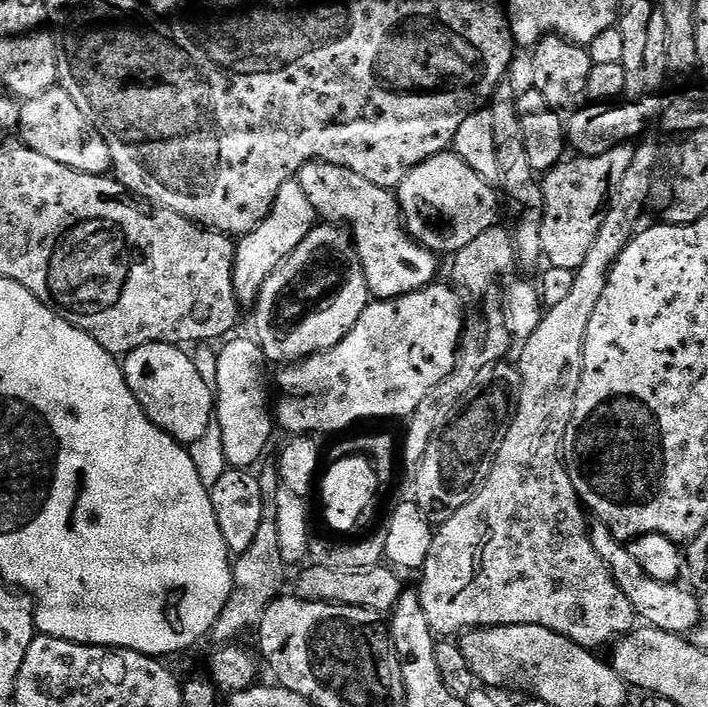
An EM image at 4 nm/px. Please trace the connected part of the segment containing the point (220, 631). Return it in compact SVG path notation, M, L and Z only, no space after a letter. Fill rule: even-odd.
M265 457L259 464L256 470L259 478L259 485L262 493L262 520L261 525L258 526L256 537L253 542L250 542L250 547L242 553L239 553L233 561L232 567L232 590L231 595L227 599L227 604L223 608L222 614L215 620L215 624L212 627L211 637L216 638L217 643L225 644L235 641L238 634L248 629L250 626L255 627L261 617L264 615L265 610L269 607L273 600L279 597L279 594L283 591L282 584L284 582L284 571L286 571L286 565L281 554L281 543L278 539L277 528L277 494L281 491L280 487L280 475L277 472L277 464L273 457Z

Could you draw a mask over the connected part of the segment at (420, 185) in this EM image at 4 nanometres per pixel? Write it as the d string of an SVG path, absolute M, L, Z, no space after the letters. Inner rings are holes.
M455 151L439 152L434 158L414 166L402 178L394 195L400 204L400 215L408 235L437 254L454 254L462 246L470 246L478 234L497 227L496 192Z

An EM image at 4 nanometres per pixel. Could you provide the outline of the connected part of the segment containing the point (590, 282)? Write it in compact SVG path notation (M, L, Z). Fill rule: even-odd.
M646 139L635 145L634 158L626 174L622 174L620 181L612 187L602 230L598 230L598 238L594 238L594 246L590 246L582 266L575 269L570 290L558 306L547 309L541 315L538 330L523 341L514 411L487 465L486 475L464 504L443 521L445 524L440 529L437 527L433 531L426 562L418 572L420 602L433 633L460 634L474 628L529 624L546 626L546 630L554 630L578 646L598 650L602 644L627 635L637 623L638 617L626 594L618 590L614 578L598 558L588 538L588 528L584 524L586 512L564 469L562 445L568 419L572 416L572 401L576 398L577 365L584 349L584 331L586 326L590 326L594 306L608 285L609 271L638 231L636 223L640 220L644 199L652 188L652 170L660 152L654 141Z

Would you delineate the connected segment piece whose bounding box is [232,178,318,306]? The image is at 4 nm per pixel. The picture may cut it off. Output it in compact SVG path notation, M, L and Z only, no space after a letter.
M299 179L287 180L278 190L272 202L272 208L265 213L260 224L246 235L239 237L236 244L236 257L232 271L232 295L236 297L237 305L255 305L266 278L270 278L270 274L274 274L274 270L281 262L290 254L294 254L294 250L298 250L302 238L310 234L317 220L317 214L310 206L310 198L302 194Z

